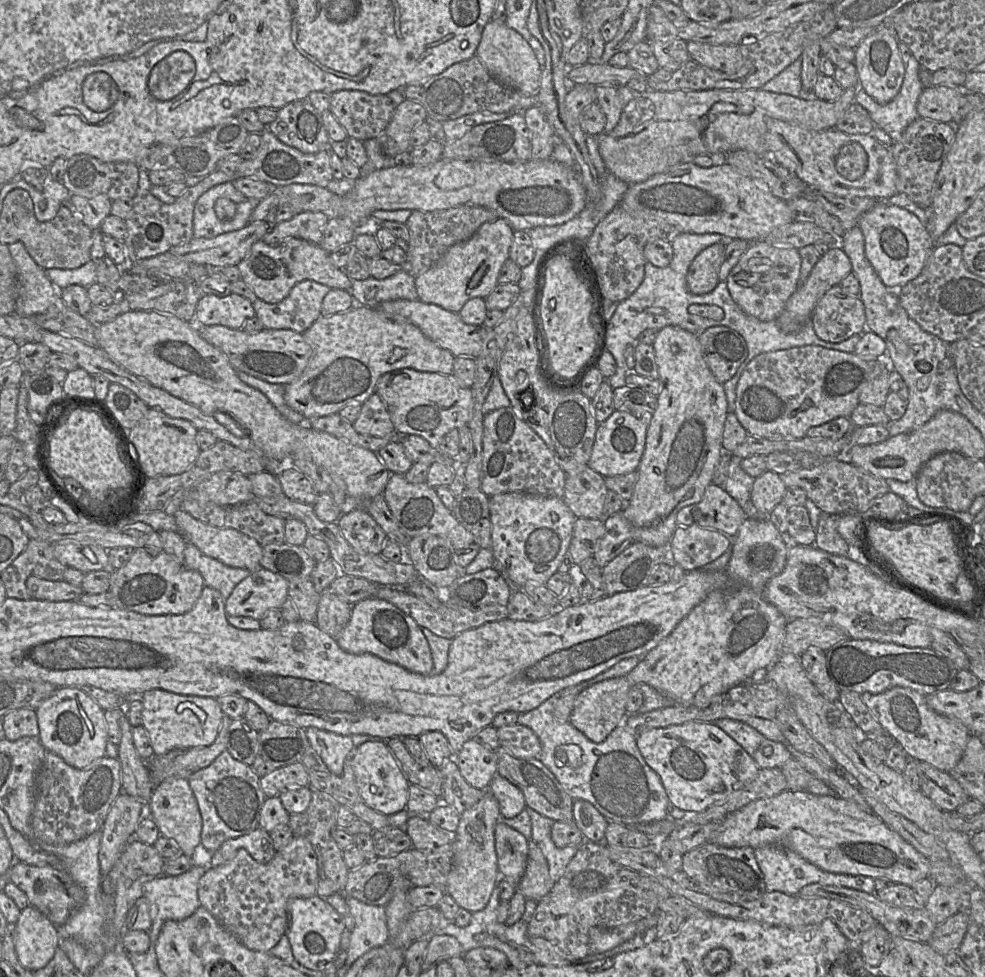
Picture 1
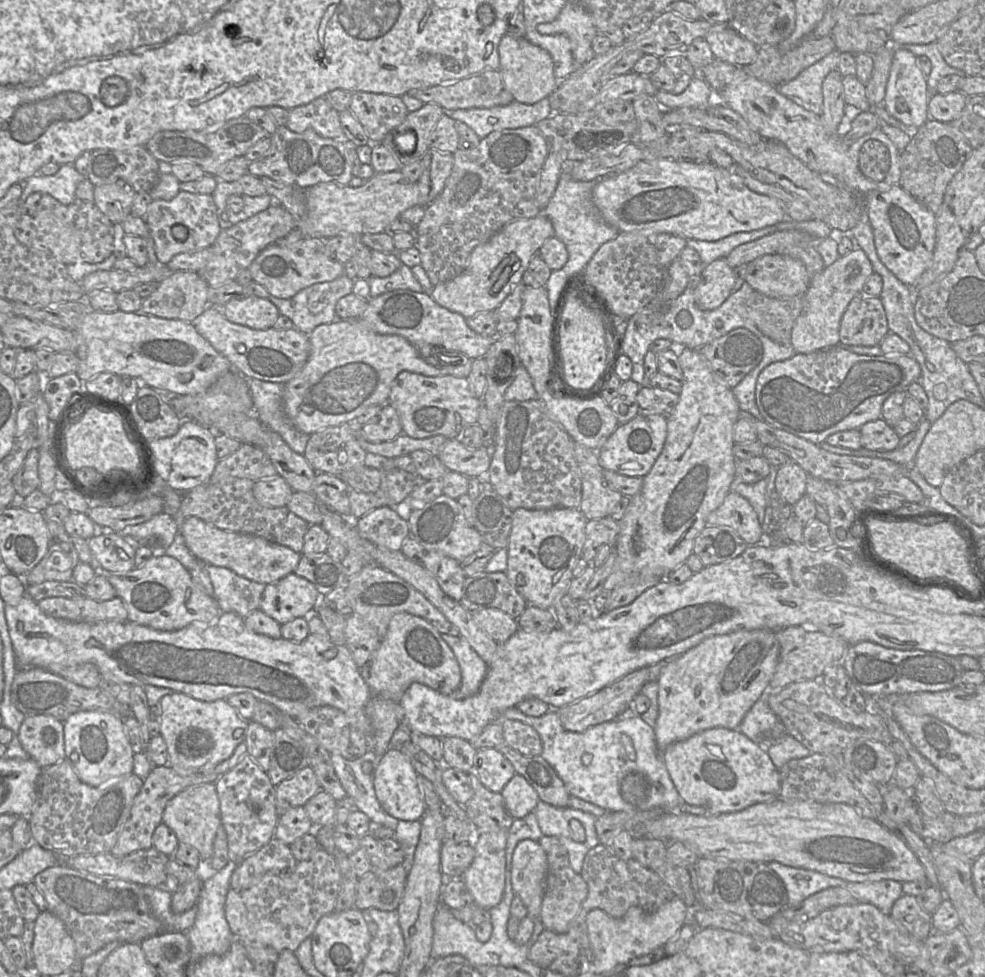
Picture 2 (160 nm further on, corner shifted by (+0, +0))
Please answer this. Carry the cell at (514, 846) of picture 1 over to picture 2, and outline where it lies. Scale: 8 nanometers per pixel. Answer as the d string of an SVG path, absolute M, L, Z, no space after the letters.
M521 840L512 855L511 882L534 921L540 919L547 871L547 855L539 843Z

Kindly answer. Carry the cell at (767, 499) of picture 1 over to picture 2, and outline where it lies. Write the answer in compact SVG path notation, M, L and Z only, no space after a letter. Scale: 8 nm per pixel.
M788 461L777 468L775 489L778 495L790 505L794 505L805 493L809 475L795 462Z

